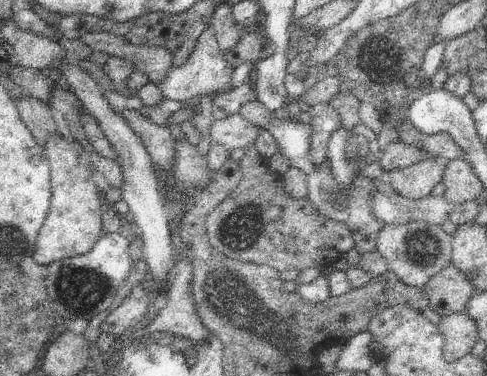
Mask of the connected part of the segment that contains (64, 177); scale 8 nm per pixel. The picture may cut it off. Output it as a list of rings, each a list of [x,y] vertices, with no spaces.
[[[50,137],[49,145],[45,146],[45,154],[50,163],[50,191],[52,196],[45,221],[37,236],[36,248],[33,254],[33,258],[38,264],[48,266],[59,260],[88,254],[102,235],[101,218],[105,208],[100,203],[102,191],[94,183],[93,159],[77,148],[78,146],[63,141],[62,137]]]

